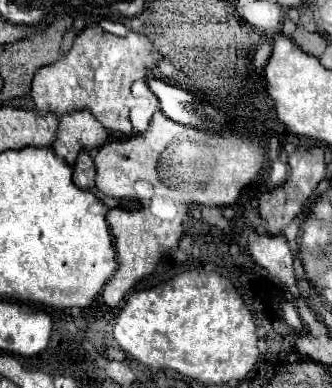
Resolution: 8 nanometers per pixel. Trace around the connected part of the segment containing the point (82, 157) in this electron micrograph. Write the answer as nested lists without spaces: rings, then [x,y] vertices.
[[[81,151],[73,165],[73,183],[81,189],[91,189],[95,185],[95,163],[89,151]]]

